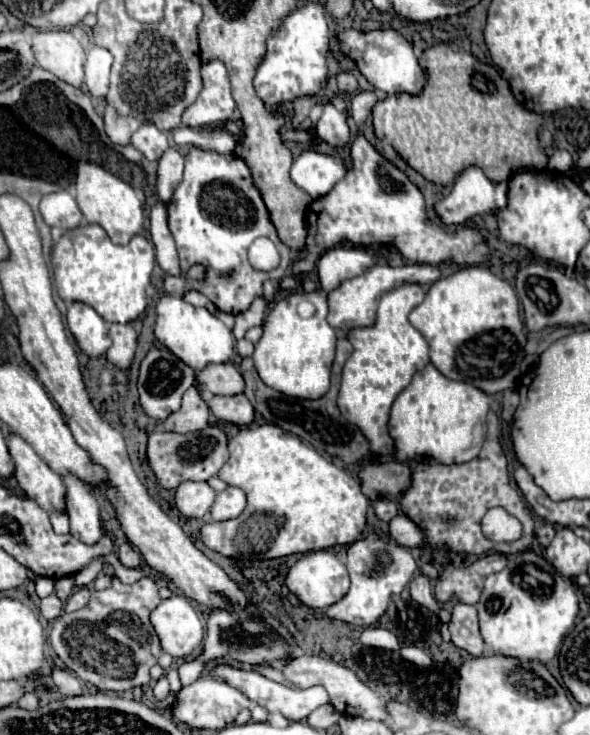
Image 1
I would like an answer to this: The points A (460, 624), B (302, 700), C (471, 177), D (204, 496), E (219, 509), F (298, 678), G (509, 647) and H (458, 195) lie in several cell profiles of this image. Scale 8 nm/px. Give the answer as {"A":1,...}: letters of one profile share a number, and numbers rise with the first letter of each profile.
{"A":1,"B":2,"C":3,"D":4,"E":5,"F":6,"G":7,"H":3}

